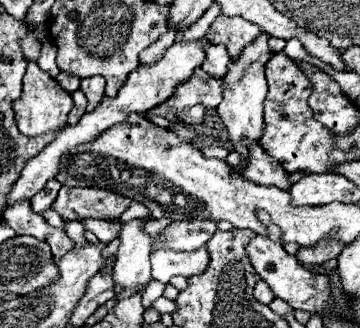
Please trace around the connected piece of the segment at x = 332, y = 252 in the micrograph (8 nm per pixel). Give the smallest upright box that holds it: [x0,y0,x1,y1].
[296,238,344,266]

